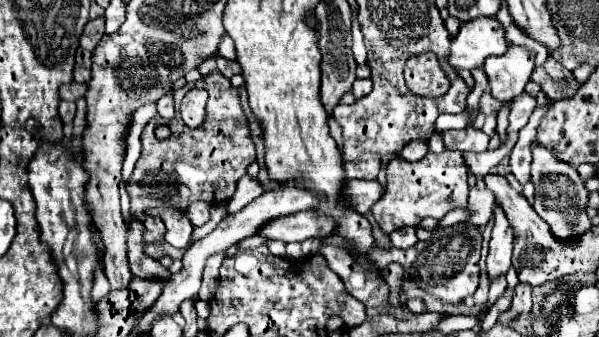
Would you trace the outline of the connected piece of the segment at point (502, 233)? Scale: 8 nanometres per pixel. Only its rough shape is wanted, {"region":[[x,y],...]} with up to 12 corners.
{"region":[[499,203],[493,205],[489,277],[511,267],[513,229]]}

